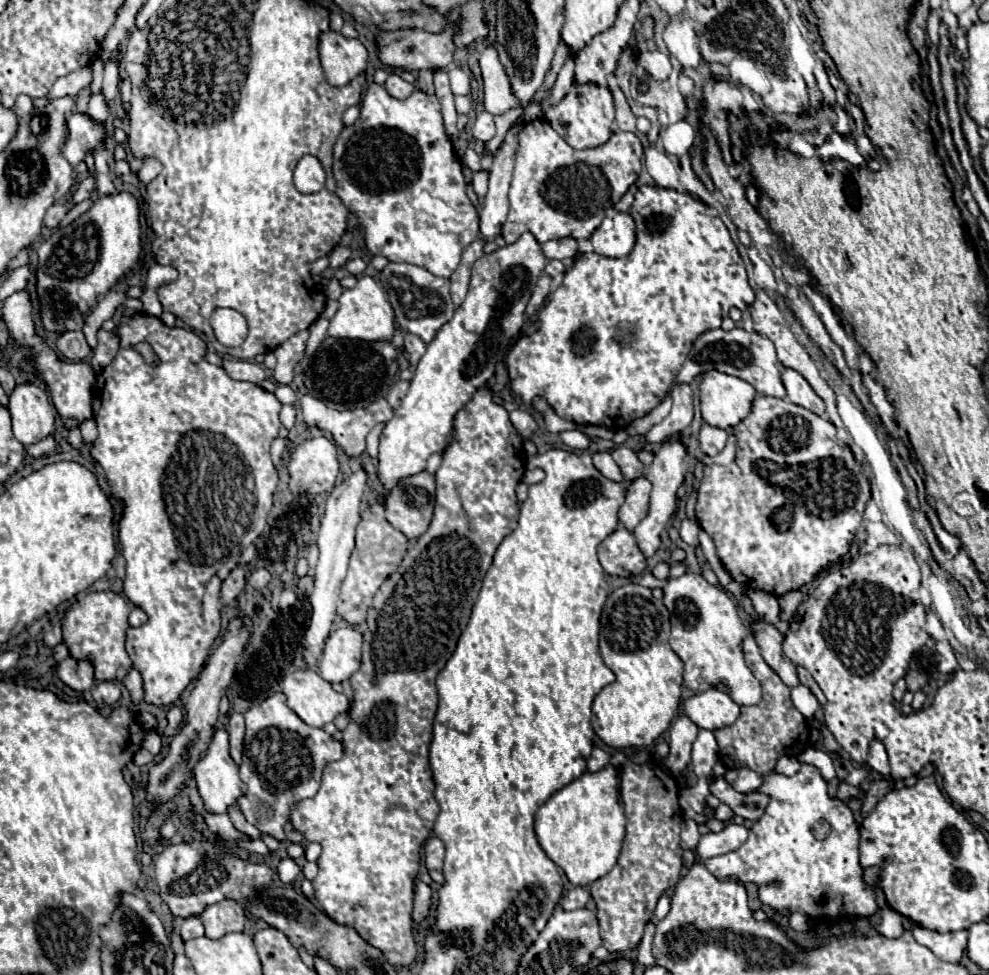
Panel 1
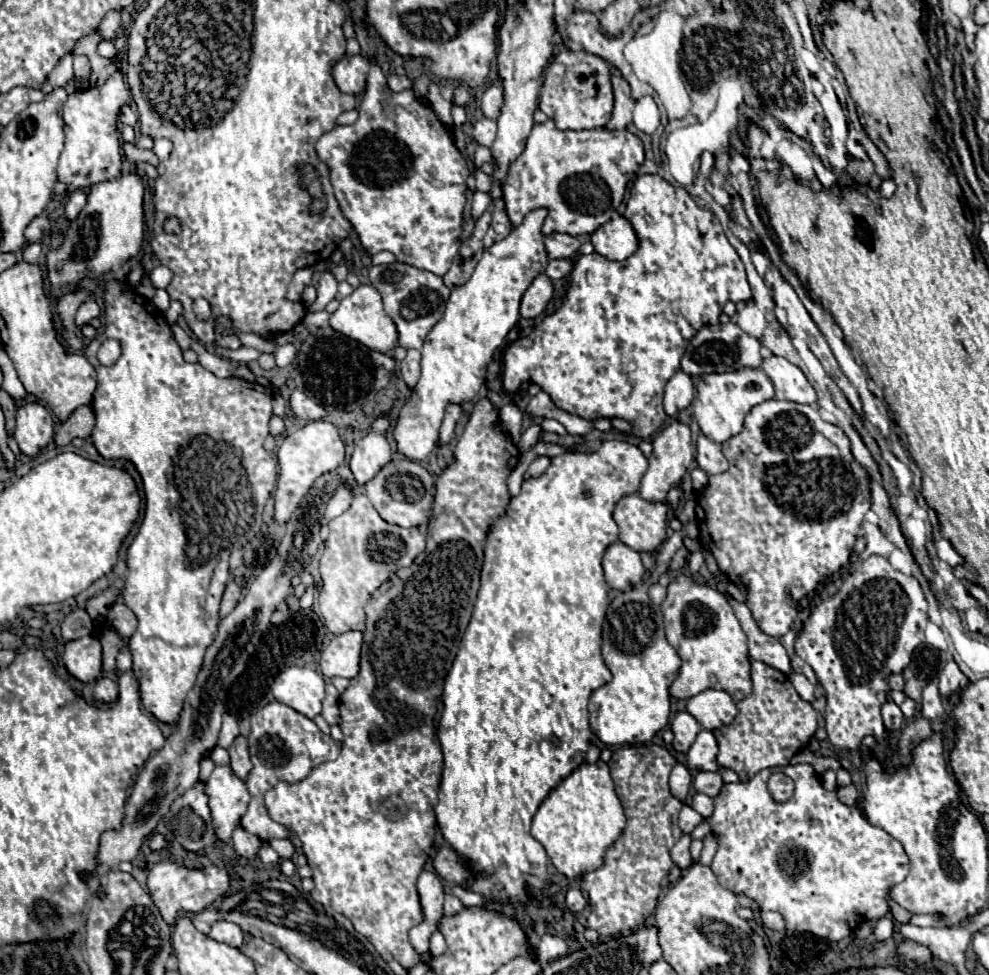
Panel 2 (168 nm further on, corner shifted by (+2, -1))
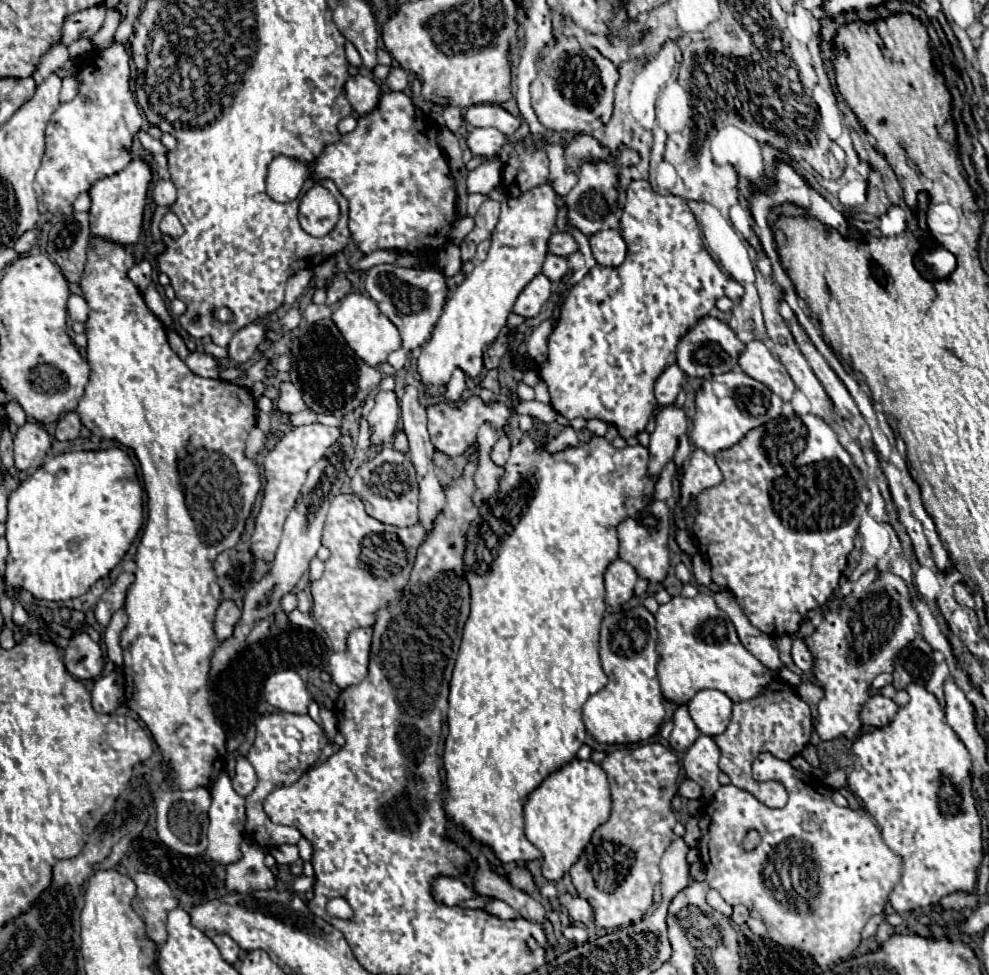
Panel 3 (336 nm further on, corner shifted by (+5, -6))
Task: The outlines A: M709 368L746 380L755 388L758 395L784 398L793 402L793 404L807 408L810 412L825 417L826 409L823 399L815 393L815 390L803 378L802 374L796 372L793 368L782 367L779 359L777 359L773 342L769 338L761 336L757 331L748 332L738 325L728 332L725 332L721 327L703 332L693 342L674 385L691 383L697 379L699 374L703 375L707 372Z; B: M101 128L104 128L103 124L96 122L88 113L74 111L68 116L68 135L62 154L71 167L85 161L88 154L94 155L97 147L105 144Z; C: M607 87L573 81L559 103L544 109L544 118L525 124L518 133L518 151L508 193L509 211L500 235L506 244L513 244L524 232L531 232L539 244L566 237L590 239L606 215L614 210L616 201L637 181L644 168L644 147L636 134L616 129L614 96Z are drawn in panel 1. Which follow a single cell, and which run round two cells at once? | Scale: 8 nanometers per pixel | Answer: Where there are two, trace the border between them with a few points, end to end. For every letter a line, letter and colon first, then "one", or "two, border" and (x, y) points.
A: two, border (782, 367), (780, 381), (786, 398)
B: one
C: two, border (543, 118), (570, 145), (579, 149), (595, 147), (603, 143), (616, 129)

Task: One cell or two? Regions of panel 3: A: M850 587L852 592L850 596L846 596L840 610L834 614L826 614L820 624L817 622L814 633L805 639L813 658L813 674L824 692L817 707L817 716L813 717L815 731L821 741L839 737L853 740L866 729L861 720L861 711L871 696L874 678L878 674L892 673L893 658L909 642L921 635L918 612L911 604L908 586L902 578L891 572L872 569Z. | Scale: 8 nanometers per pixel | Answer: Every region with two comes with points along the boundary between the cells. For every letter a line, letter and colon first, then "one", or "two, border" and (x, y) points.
A: one

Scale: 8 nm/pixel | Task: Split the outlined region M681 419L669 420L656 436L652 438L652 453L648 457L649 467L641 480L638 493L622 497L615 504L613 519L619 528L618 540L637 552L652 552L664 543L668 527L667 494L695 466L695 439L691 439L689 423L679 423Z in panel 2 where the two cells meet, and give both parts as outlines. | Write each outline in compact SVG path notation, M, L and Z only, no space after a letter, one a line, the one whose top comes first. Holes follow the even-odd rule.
M681 419L669 420L656 436L652 438L652 453L648 457L649 467L647 473L641 480L639 487L639 496L649 502L658 505L666 505L667 494L677 483L681 482L687 473L695 466L694 452L695 439L694 435L691 439L691 431L689 431L689 423L679 423Z
M639 492L622 497L613 511L613 519L619 528L618 540L637 552L655 553L667 538L665 529L668 527L668 510L667 505L658 505L643 499Z

